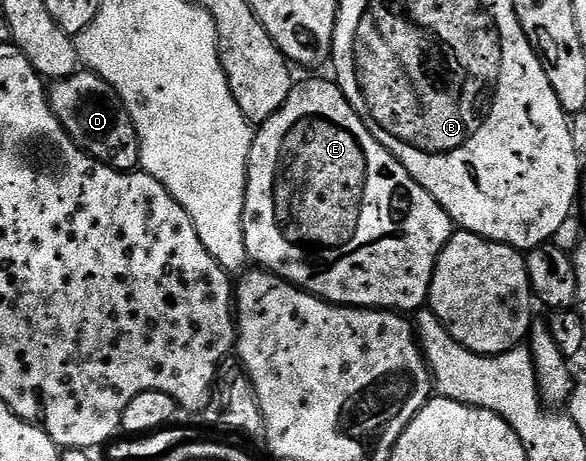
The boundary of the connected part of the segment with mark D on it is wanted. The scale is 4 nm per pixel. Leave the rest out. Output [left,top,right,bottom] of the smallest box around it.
[49,69,139,171]

